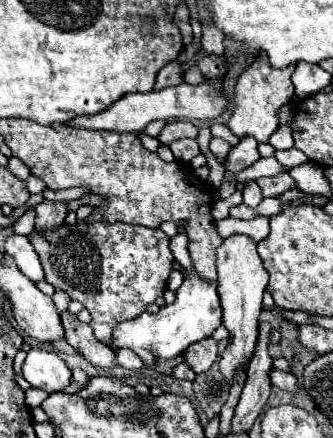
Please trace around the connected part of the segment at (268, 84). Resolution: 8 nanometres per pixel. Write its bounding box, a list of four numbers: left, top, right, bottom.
[230,53,296,143]

